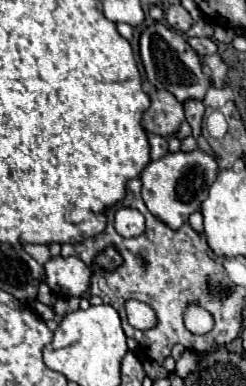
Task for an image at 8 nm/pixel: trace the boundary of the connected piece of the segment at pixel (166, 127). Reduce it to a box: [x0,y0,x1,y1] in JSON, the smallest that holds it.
[143,91,185,137]

